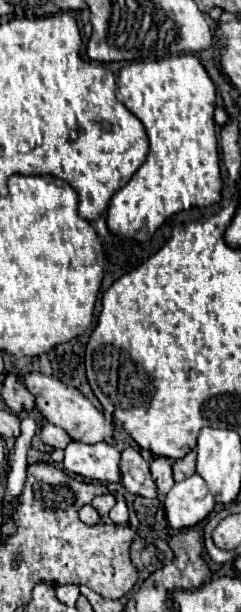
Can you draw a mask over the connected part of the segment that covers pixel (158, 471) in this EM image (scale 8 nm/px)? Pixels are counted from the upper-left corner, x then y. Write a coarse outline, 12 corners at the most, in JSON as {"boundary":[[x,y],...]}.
{"boundary":[[167,458],[151,462],[151,476],[159,494],[167,494],[175,484]]}

